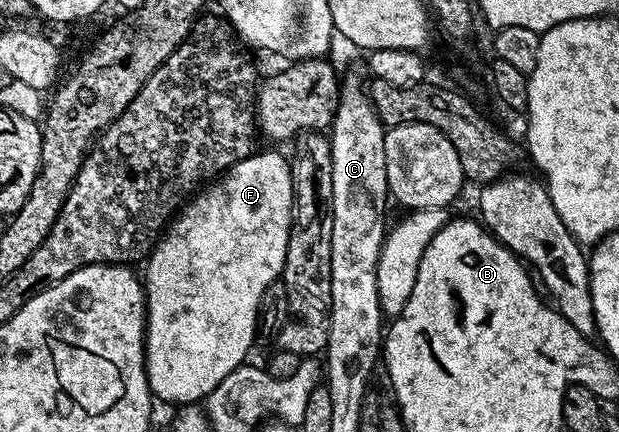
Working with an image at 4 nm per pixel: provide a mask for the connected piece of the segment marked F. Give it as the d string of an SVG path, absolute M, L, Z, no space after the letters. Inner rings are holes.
M255 151L253 156L241 160L226 169L213 182L207 183L193 198L183 203L180 211L169 221L164 235L155 243L149 253L150 265L144 272L146 290L146 377L150 383L150 391L155 397L167 400L170 406L197 404L205 401L209 393L219 386L232 370L236 370L247 359L250 347L254 344L254 332L259 331L258 308L262 305L262 295L268 286L281 277L282 268L286 264L286 251L290 237L290 221L294 210L294 179L290 173L291 161L285 160L278 152Z

